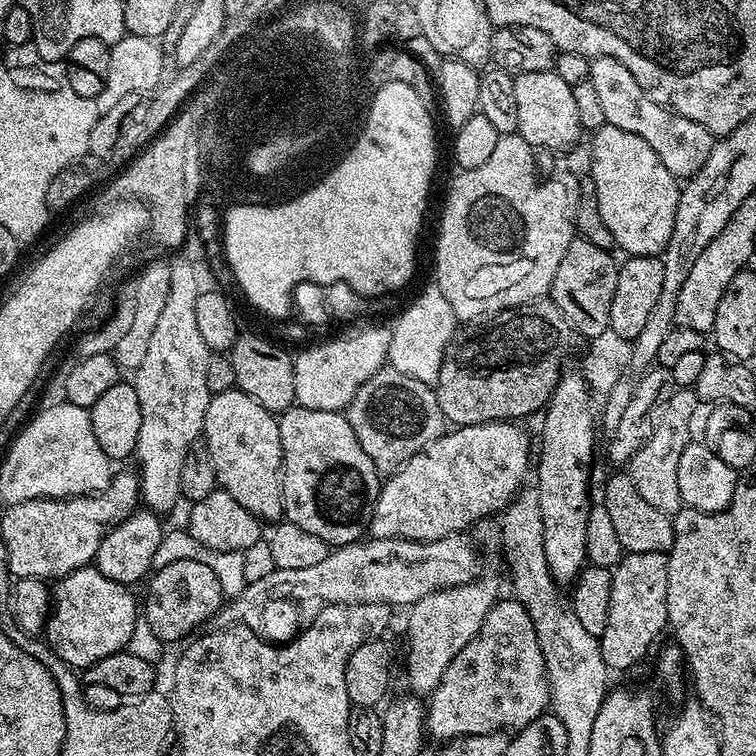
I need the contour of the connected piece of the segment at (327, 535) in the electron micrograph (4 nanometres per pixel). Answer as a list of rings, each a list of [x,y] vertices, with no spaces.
[[[293,406],[279,413],[284,455],[282,494],[287,523],[302,526],[329,546],[355,544],[365,535],[378,502],[382,473],[370,462],[344,412]]]

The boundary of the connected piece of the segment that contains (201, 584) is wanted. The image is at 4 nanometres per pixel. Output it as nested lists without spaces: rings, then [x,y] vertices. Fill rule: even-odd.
[[[207,559],[170,562],[170,566],[155,569],[147,577],[147,584],[148,593],[142,596],[142,618],[150,622],[156,637],[165,642],[191,637],[199,624],[219,613],[226,600],[226,589],[218,582],[218,574],[214,574]]]

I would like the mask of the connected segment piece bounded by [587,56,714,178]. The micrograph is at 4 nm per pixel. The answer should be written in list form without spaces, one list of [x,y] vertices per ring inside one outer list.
[[[591,57],[587,80],[598,93],[605,124],[613,124],[618,126],[618,130],[626,130],[630,134],[638,134],[638,138],[647,142],[650,150],[654,150],[654,154],[662,158],[662,166],[666,166],[672,176],[687,178],[702,170],[706,158],[710,158],[714,143],[712,132],[706,130],[706,126],[690,118],[682,118],[682,114],[671,112],[666,106],[651,100],[646,90],[638,86],[634,74],[630,74],[630,70],[626,70],[626,66],[618,62],[618,58]]]

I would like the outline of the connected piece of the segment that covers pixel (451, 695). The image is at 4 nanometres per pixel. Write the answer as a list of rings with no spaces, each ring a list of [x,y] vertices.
[[[515,598],[497,599],[492,609],[486,614],[478,634],[462,646],[462,650],[446,666],[446,674],[438,682],[438,686],[430,694],[432,701],[426,704],[426,732],[436,742],[458,740],[462,736],[481,736],[491,732],[519,730],[527,726],[531,720],[545,715],[548,702],[548,671],[542,658],[542,646],[538,646],[538,634],[534,634],[534,622],[530,622],[530,614],[526,614],[526,606],[522,606]]]

